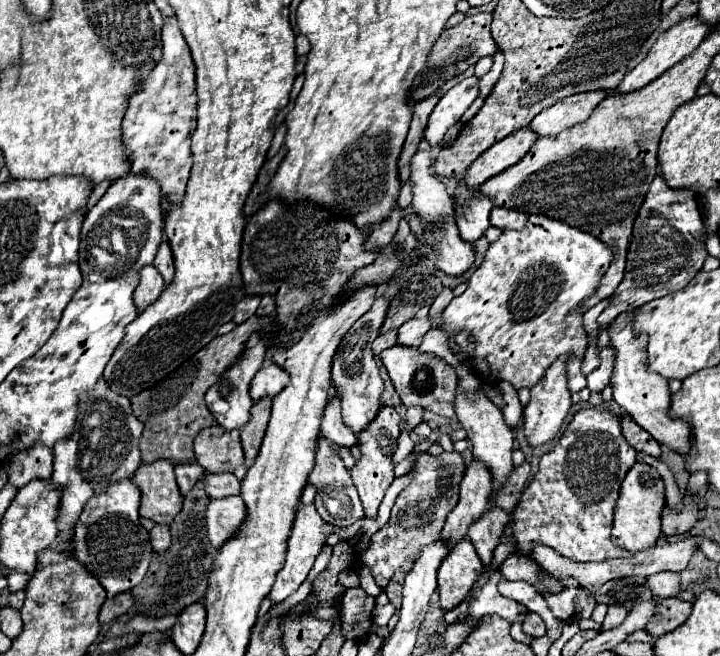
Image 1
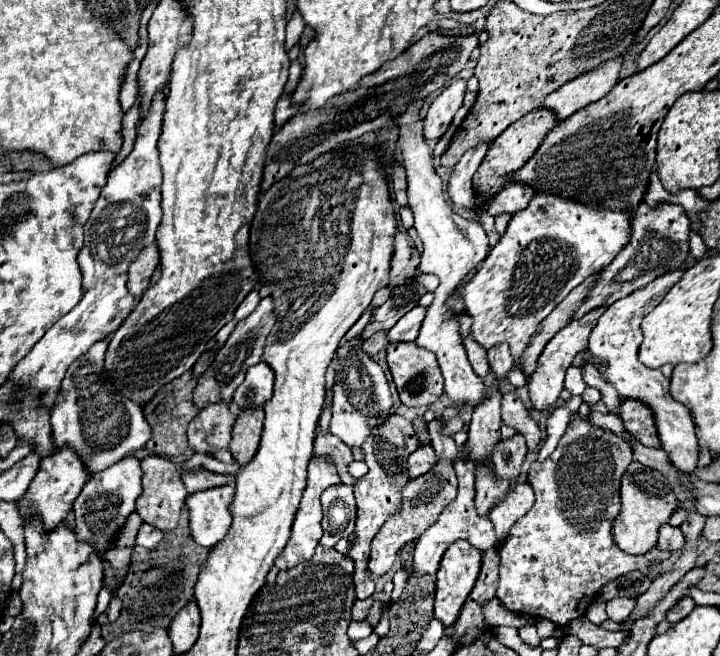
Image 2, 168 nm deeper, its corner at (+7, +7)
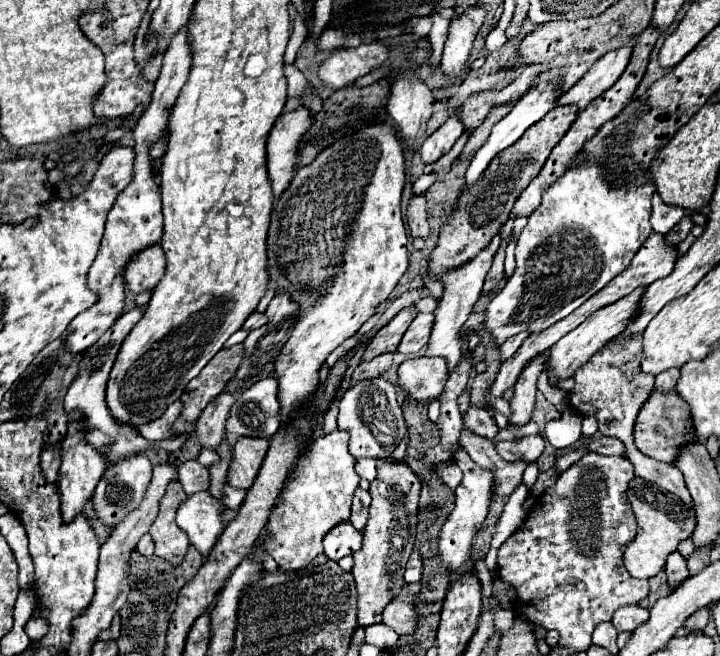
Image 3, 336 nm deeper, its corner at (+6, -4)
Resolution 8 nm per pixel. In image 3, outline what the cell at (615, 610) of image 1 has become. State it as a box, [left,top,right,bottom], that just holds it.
[614,605,648,631]

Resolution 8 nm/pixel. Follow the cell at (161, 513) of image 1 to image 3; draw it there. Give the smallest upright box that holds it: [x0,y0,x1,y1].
[150,481,190,565]

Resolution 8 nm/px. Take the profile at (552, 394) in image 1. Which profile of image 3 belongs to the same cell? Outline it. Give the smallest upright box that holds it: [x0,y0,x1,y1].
[550,287,646,379]

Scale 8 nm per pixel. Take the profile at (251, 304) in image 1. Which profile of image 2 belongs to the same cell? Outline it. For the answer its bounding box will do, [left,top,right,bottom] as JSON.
[235,290,259,320]

